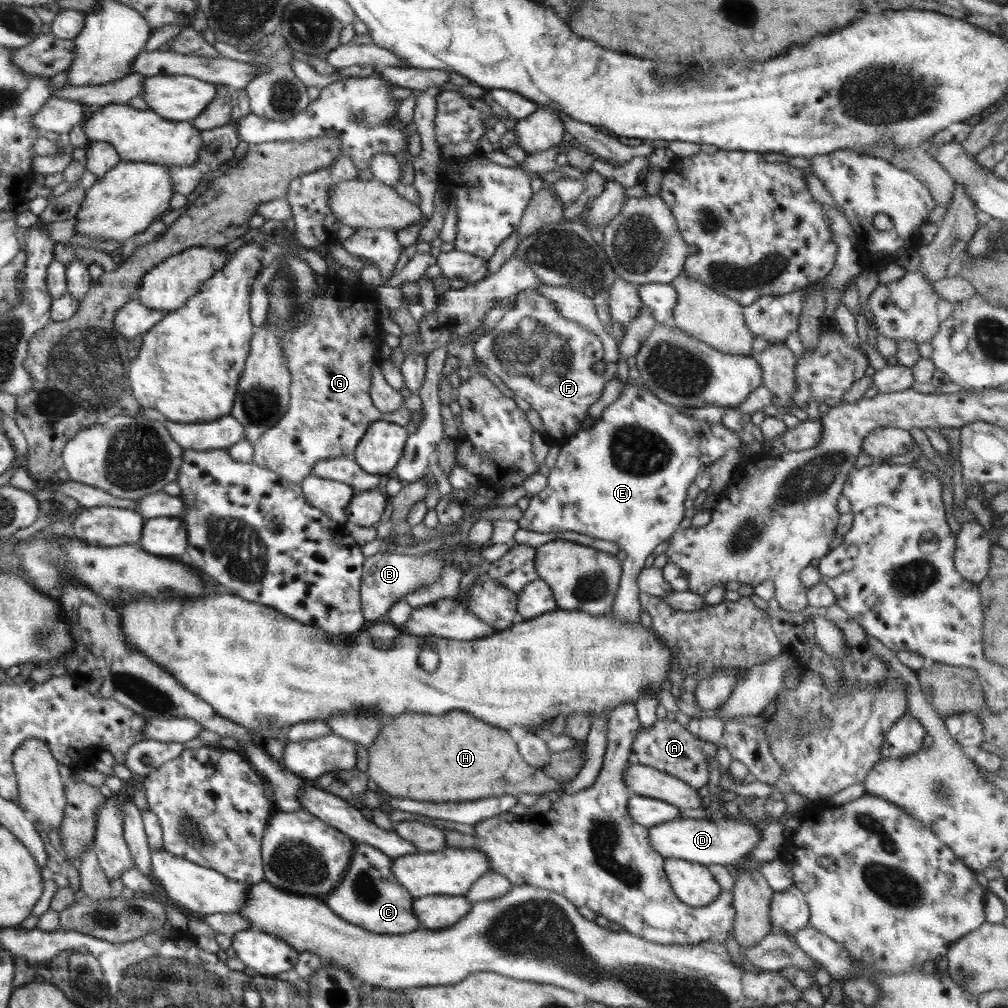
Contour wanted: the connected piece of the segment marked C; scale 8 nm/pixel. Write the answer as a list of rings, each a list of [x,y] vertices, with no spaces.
[[[356,843],[342,880],[323,899],[326,906],[342,920],[378,934],[399,935],[420,929],[412,908],[414,898],[392,876],[391,859],[391,856],[380,852],[375,846]]]

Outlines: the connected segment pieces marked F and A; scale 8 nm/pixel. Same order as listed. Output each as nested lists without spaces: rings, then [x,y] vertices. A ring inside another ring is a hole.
[[[536,289],[516,294],[496,327],[486,331],[474,344],[477,361],[492,370],[516,396],[523,398],[541,415],[544,428],[540,432],[546,442],[561,448],[579,432],[580,422],[587,418],[589,406],[602,396],[604,386],[617,376],[617,363],[608,362],[602,375],[592,370],[596,362],[603,360],[603,354],[602,342],[594,332],[588,332],[581,324],[562,316],[555,304]]]
[[[656,718],[652,727],[639,728],[638,735],[632,742],[632,759],[638,764],[667,772],[683,780],[688,786],[699,789],[708,784],[710,771],[706,760],[716,758],[719,745],[694,737],[685,729],[685,726],[676,721]]]

